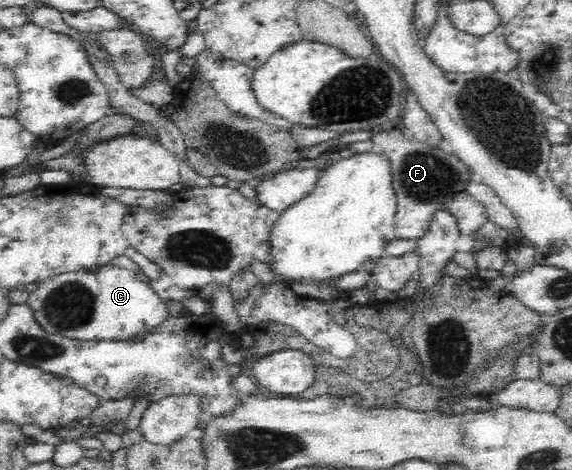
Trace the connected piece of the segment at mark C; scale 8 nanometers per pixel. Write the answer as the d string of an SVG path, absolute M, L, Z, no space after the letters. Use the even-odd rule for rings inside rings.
M111 264L68 271L40 281L37 289L29 293L26 304L47 334L81 341L140 338L169 317L167 304L147 282L139 280L134 272Z

